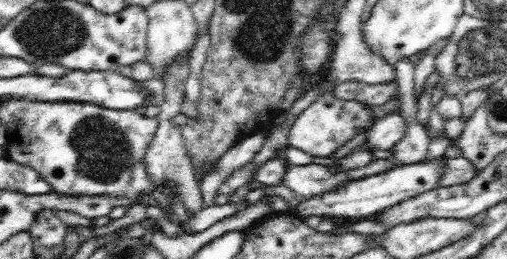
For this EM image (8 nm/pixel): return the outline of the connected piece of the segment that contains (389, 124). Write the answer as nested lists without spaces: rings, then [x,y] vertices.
[[[401,112],[388,114],[376,121],[364,132],[364,140],[361,144],[367,152],[378,152],[378,150],[390,150],[405,135],[405,124]]]

